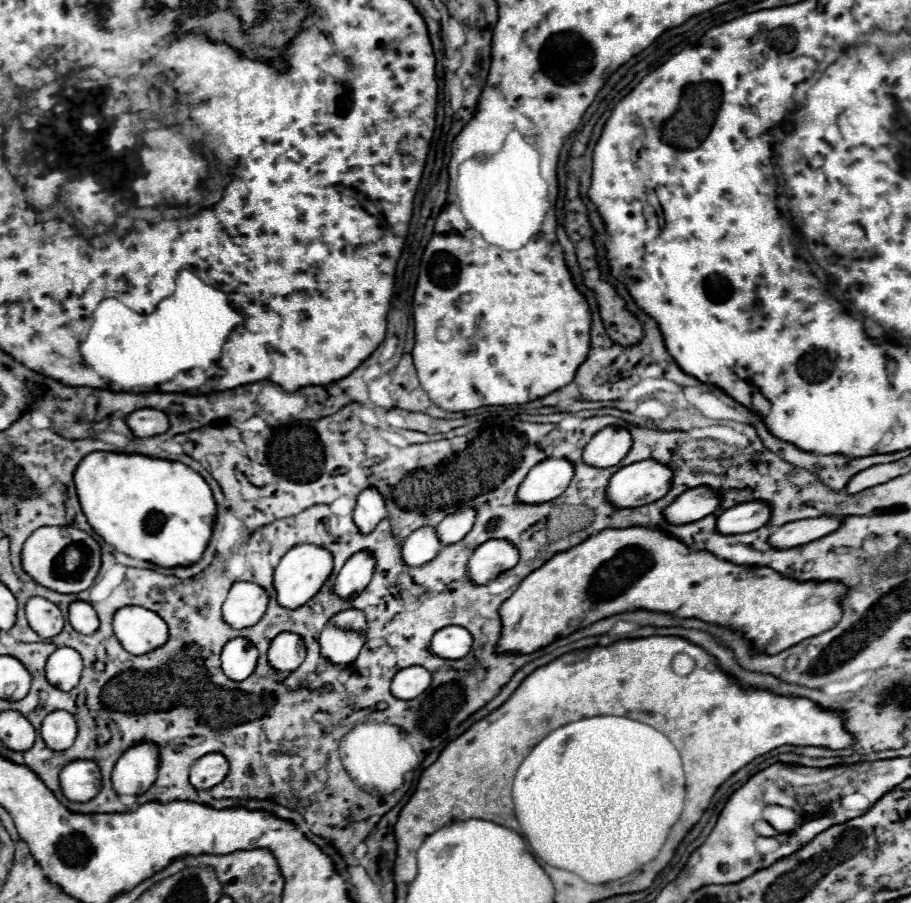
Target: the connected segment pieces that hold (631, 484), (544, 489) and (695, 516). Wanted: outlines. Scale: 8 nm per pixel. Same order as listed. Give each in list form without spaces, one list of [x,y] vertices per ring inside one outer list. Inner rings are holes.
[[[643,460],[619,468],[611,476],[605,496],[617,508],[637,508],[663,498],[669,486],[671,468],[655,464],[655,460]]]
[[[547,458],[539,462],[531,472],[525,476],[517,490],[519,504],[543,504],[551,502],[561,496],[571,482],[573,468],[569,460],[555,460]]]
[[[693,488],[677,496],[665,510],[663,518],[669,524],[689,524],[695,520],[701,520],[703,516],[715,514],[719,510],[719,496],[711,492],[711,488]]]

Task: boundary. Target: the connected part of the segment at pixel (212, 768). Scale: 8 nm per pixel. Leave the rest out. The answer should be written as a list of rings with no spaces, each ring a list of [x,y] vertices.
[[[207,754],[191,766],[189,782],[195,790],[209,790],[215,784],[219,784],[227,776],[227,772],[229,772],[229,764],[225,756]]]

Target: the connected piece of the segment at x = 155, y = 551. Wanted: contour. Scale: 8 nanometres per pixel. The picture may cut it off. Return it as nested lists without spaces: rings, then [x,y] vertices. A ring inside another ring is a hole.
[[[93,452],[75,470],[79,502],[93,532],[115,550],[161,568],[193,566],[213,532],[217,504],[209,484],[189,466],[143,454]]]

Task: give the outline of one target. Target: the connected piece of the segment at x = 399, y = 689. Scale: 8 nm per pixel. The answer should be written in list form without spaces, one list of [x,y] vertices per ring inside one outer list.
[[[423,666],[403,668],[391,682],[391,692],[395,698],[413,700],[431,686],[431,672]]]

